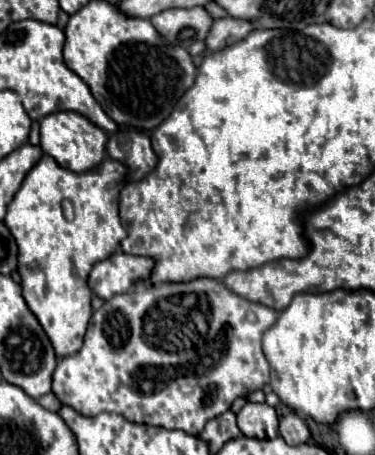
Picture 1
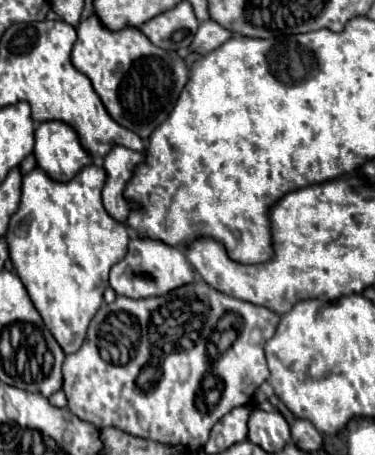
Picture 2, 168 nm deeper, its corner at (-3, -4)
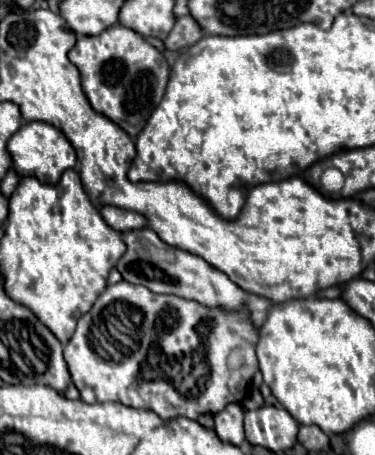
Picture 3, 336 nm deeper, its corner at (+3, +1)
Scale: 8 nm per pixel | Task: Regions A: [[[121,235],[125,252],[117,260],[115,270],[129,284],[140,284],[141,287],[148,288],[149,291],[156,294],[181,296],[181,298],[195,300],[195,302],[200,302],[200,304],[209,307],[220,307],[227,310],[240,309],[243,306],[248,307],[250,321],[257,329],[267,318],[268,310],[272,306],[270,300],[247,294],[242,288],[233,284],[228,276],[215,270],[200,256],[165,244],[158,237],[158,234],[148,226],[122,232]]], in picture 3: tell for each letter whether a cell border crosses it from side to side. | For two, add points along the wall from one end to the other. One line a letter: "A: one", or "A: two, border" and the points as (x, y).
A: one

